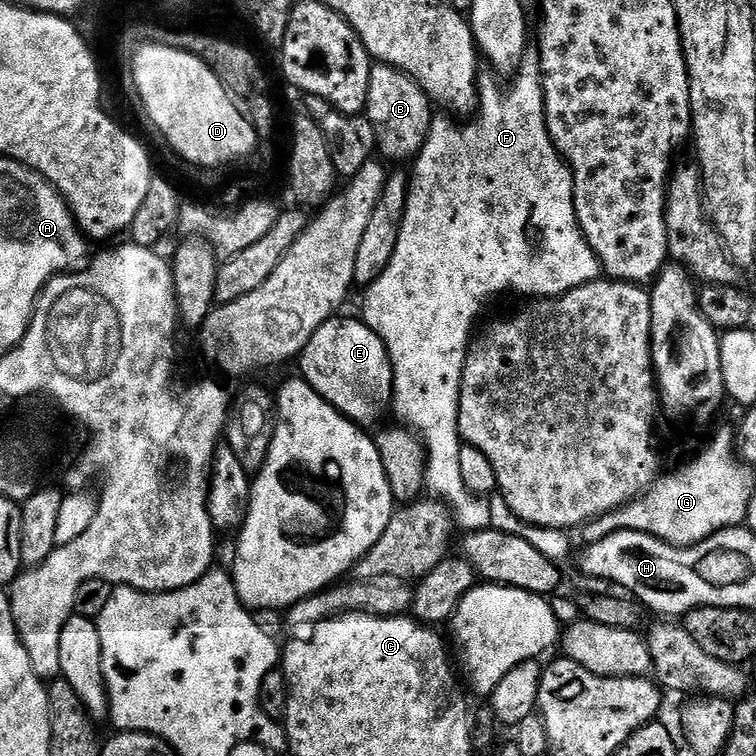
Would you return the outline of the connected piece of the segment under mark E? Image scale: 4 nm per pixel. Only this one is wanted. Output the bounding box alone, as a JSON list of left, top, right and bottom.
[298,316,393,427]

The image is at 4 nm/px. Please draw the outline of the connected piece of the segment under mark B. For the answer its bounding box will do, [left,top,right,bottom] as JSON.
[366,63,434,161]

